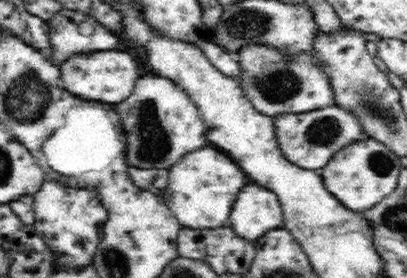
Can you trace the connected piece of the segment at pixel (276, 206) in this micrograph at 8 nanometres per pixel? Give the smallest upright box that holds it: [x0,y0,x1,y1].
[230,186,284,240]

